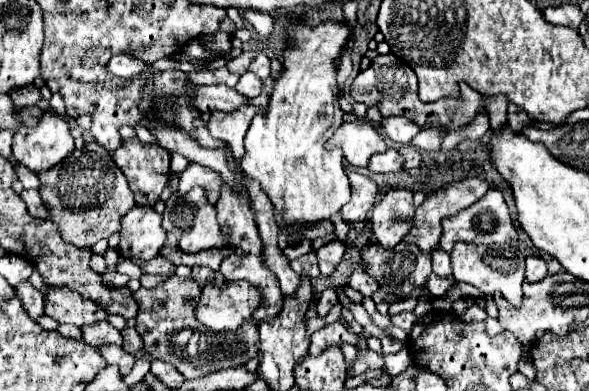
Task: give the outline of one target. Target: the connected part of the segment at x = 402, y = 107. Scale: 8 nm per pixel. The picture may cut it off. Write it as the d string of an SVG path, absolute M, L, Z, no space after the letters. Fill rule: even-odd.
M392 53L378 55L376 59L372 59L372 63L370 63L370 67L366 71L358 73L358 77L352 83L350 97L354 101L360 101L360 103L368 105L368 107L378 107L382 115L400 115L400 117L406 117L406 119L418 123L424 129L426 127L444 125L450 131L454 131L454 129L464 127L466 123L470 123L474 119L474 115L484 107L482 95L476 93L474 89L468 89L468 99L444 97L444 99L434 101L434 103L422 103L418 99L416 73L412 71L412 67L408 67L406 61L400 61Z

